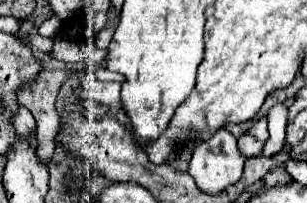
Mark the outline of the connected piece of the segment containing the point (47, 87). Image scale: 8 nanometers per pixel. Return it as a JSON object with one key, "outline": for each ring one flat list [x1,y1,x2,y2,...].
{"outline":[[43,70,35,80,35,85,19,91,19,105,29,109,37,121,37,157,39,161,49,161,55,151,55,135,59,131,59,113,57,113,57,95,61,85,76,70]]}

